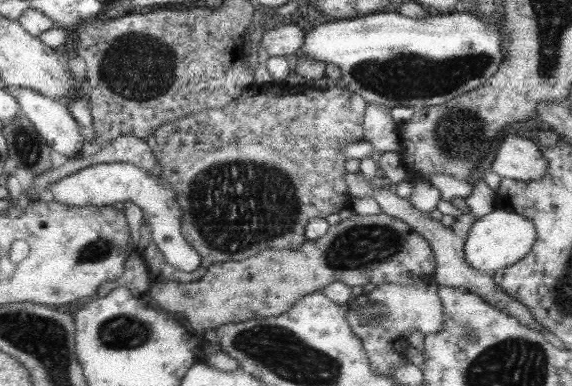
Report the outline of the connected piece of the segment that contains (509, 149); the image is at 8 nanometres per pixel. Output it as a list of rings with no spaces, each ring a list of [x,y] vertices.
[[[505,134],[491,164],[491,172],[509,180],[540,181],[548,173],[548,167],[549,162],[535,141]]]

